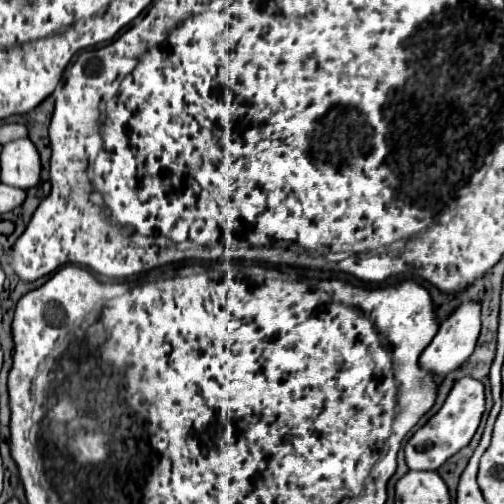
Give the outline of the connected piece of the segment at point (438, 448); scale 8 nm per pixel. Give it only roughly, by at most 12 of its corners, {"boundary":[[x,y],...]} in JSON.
{"boundary":[[454,384],[408,440],[410,470],[438,470],[472,440],[484,386]]}

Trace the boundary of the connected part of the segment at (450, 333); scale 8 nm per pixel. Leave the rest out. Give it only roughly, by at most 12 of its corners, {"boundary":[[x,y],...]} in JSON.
{"boundary":[[476,300],[440,324],[420,356],[424,370],[446,376],[474,352],[480,334]]}

